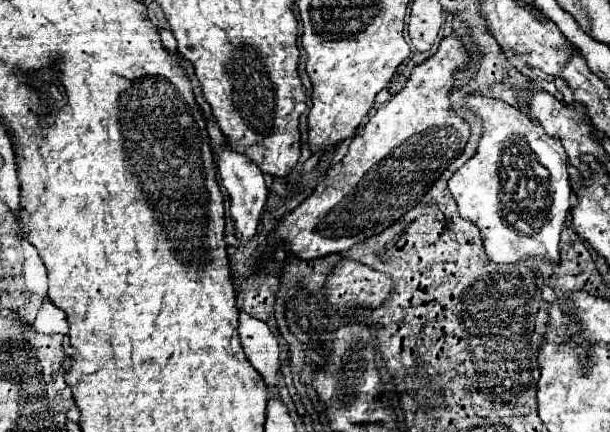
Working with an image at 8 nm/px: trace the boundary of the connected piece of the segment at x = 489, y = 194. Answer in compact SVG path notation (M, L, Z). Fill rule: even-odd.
M481 93L463 97L463 107L473 111L483 121L483 135L477 153L461 165L449 179L449 191L457 201L459 215L475 223L481 231L487 261L491 263L521 263L527 259L543 259L553 265L559 263L559 233L569 213L571 185L567 175L567 155L557 139L551 139L537 127L523 111L509 103Z

